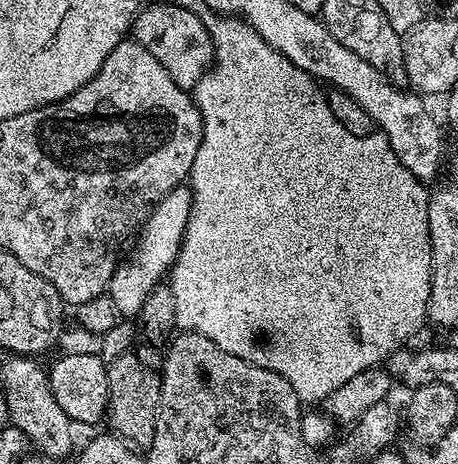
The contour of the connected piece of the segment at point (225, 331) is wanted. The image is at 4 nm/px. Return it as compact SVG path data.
M211 16L211 18L206 19L206 23L211 43L215 49L215 60L211 63L211 68L206 76L196 84L193 91L195 106L201 114L203 135L201 136L201 148L197 148L197 160L193 160L193 168L189 175L191 215L187 221L187 230L183 233L183 247L179 250L175 265L169 271L169 282L171 278L169 289L173 296L175 326L183 332L209 336L209 340L213 340L213 344L217 344L217 348L225 348L225 352L233 352L233 356L241 356L241 360L249 360L261 368L269 368L273 372L285 376L285 380L289 380L289 384L293 384L293 392L297 392L300 402L310 404L310 402L319 402L322 398L324 401L330 399L331 394L337 392L337 388L341 388L341 384L349 384L349 380L353 380L353 376L386 363L391 353L400 349L404 344L410 343L407 341L427 322L427 305L429 304L429 288L431 287L431 237L429 236L429 212L427 211L429 190L424 183L420 182L418 178L414 178L399 163L391 146L384 144L378 137L376 137L377 139L375 139L375 136L358 138L353 136L353 132L341 128L341 124L337 124L337 116L333 116L333 112L329 108L324 87L310 74L306 74L304 70L294 66L288 58L281 56L281 52L277 52L269 44L265 44L265 40L261 40L259 33L250 24L243 21L242 17Z

